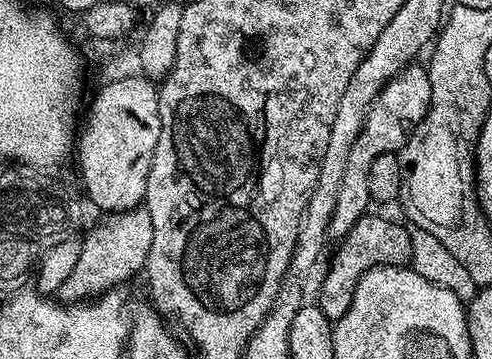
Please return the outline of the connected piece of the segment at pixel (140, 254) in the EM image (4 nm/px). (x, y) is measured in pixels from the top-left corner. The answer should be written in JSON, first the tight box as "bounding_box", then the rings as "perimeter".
{"bounding_box":[56,206,152,302],"perimeter":[[[144,206],[124,210],[123,212],[107,212],[102,221],[87,234],[81,237],[76,264],[56,289],[56,296],[62,302],[86,302],[97,298],[103,292],[117,289],[118,284],[130,280],[146,267],[148,250],[152,250],[152,218]]]}

